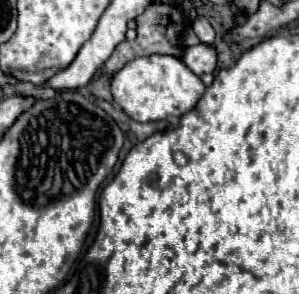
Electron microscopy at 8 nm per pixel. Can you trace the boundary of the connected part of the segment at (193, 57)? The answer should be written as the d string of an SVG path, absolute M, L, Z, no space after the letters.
M211 44L187 46L183 54L183 62L199 76L205 72L213 72L217 66L217 50Z

